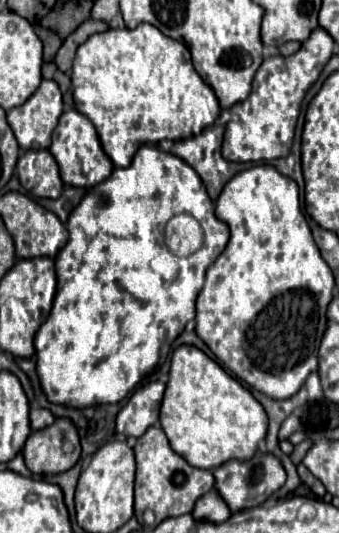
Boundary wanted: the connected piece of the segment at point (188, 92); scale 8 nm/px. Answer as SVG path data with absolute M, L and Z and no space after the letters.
M141 23L135 29L109 29L91 35L77 49L71 79L75 109L89 117L101 139L103 151L111 157L115 167L127 167L143 143L159 143L161 139L177 141L201 133L215 123L221 111L213 89L203 83L193 69L187 45L163 35L151 23Z

